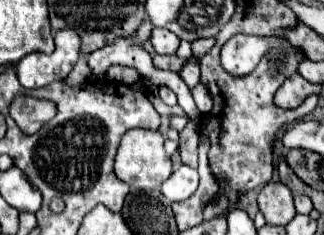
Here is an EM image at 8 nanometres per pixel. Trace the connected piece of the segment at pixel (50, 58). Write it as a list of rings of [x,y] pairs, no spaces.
[[[71,28],[55,32],[55,50],[51,54],[33,52],[17,64],[19,82],[25,88],[41,88],[67,78],[81,54],[81,38]]]

